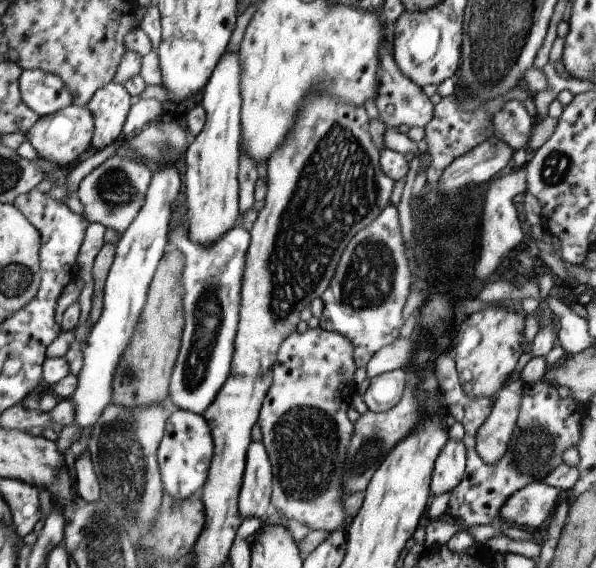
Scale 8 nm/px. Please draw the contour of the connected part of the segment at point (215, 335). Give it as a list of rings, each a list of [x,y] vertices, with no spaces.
[[[179,211],[170,213],[166,240],[183,253],[182,308],[184,327],[180,349],[168,380],[167,402],[171,408],[198,415],[211,404],[230,371],[238,321],[238,304],[244,256],[249,233],[241,225],[234,226],[209,246],[192,243],[186,237],[184,220]]]

